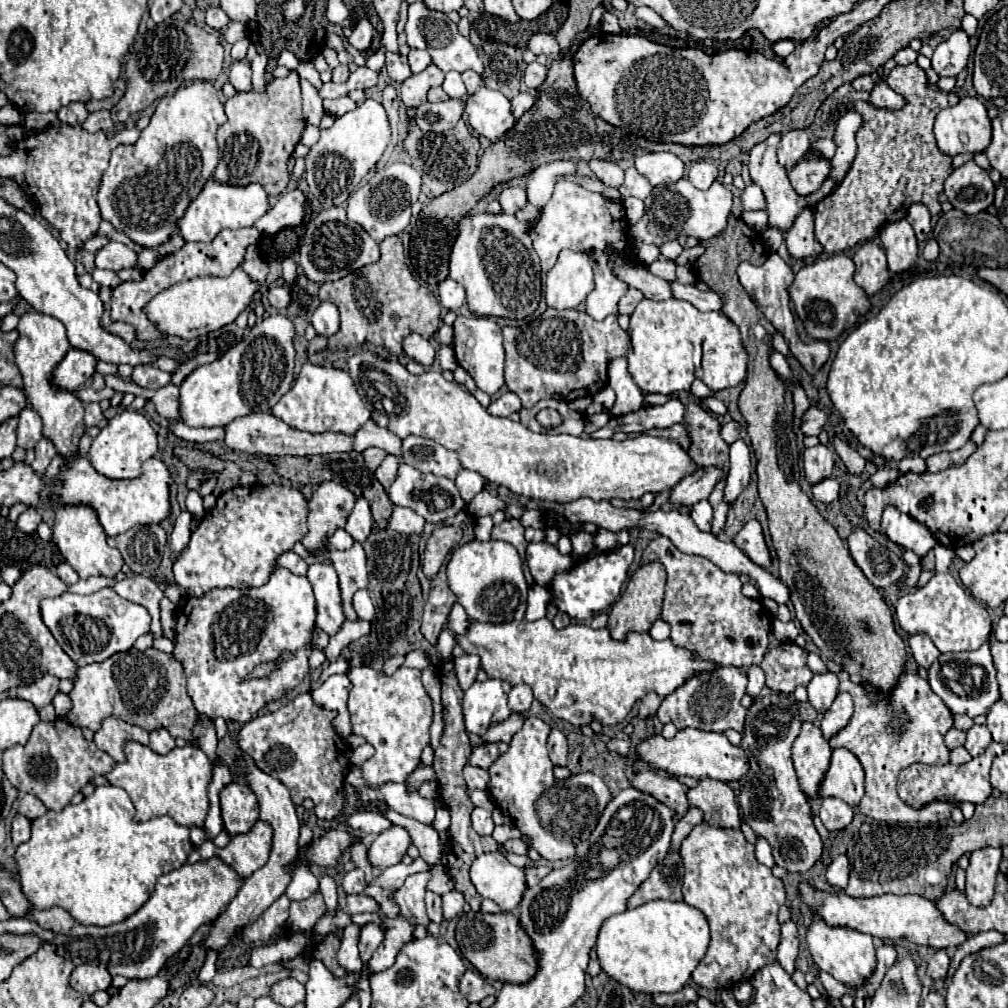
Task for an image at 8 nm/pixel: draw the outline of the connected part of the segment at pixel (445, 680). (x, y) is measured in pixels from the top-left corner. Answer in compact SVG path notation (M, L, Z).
M452 658L448 662L444 662L442 666L438 666L438 678L442 682L442 704L446 708L446 716L444 716L444 734L440 740L438 750L434 752L434 772L436 772L436 782L438 782L438 798L442 802L442 806L450 812L450 842L448 842L448 852L446 852L446 868L448 874L452 876L452 880L456 882L456 890L464 894L466 902L470 904L470 908L474 912L480 910L480 902L482 896L478 896L474 884L470 882L470 864L474 862L476 856L476 848L474 848L474 840L478 838L478 834L474 832L472 824L470 824L470 812L474 810L474 804L470 802L470 794L466 788L466 782L462 778L462 770L470 758L472 752L472 744L470 744L470 734L464 728L464 714L462 714L462 688L458 684L456 672L454 672L454 662Z

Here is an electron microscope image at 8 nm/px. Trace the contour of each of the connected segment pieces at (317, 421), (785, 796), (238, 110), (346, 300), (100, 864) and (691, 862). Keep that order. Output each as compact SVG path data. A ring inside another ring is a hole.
M306 362L292 384L292 388L272 408L272 414L294 428L306 428L308 432L344 432L354 434L362 424L370 420L370 412L356 392L356 384L348 372L336 368L322 368Z
M778 692L764 694L752 702L746 714L746 728L742 734L742 750L748 754L750 774L748 784L742 780L738 804L746 816L748 826L768 840L772 846L774 862L786 872L806 872L822 856L824 844L812 822L812 808L798 784L798 776L792 764L792 742L800 732L798 704L790 696ZM748 786L752 792L748 792Z
M290 70L286 78L276 78L268 84L266 92L238 92L226 100L226 124L218 128L220 162L214 172L214 180L230 186L248 186L258 182L268 196L280 196L288 186L286 162L300 142L306 126L302 114L300 76Z
M398 236L380 242L380 260L362 266L336 282L324 282L320 300L332 302L340 312L340 330L328 340L330 350L352 350L354 344L370 342L400 356L402 340L418 332L426 340L434 336L440 324L440 304L428 288L412 276L404 262L404 248Z
M98 786L80 804L70 804L62 812L48 810L46 816L36 818L30 840L16 848L14 860L18 864L22 892L36 910L60 906L84 926L110 926L132 916L150 898L158 876L186 864L192 850L188 836L190 830L174 824L168 816L152 818L148 824L136 824L130 796L118 786Z
M698 824L690 832L690 836L682 842L680 856L684 864L684 880L682 880L684 902L698 908L706 916L712 936L706 956L692 972L692 980L702 988L732 988L742 980L750 980L758 968L776 960L776 946L780 942L780 924L776 916L778 908L786 900L782 880L774 878L772 870L756 860L754 846L746 842L740 830L732 828L714 828Z

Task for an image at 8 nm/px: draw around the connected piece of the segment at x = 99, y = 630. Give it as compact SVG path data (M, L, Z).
M104 588L90 596L64 592L58 598L46 598L42 602L42 620L62 650L78 666L102 662L116 652L126 652L132 648L138 636L150 630L148 610L140 604L120 598L112 588Z

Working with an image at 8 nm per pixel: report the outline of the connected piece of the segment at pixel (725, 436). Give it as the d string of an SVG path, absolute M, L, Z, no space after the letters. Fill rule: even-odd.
M730 420L728 424L724 424L722 430L720 430L720 436L722 436L722 440L726 444L732 444L734 440L738 440L740 438L740 426L738 426L738 422Z

